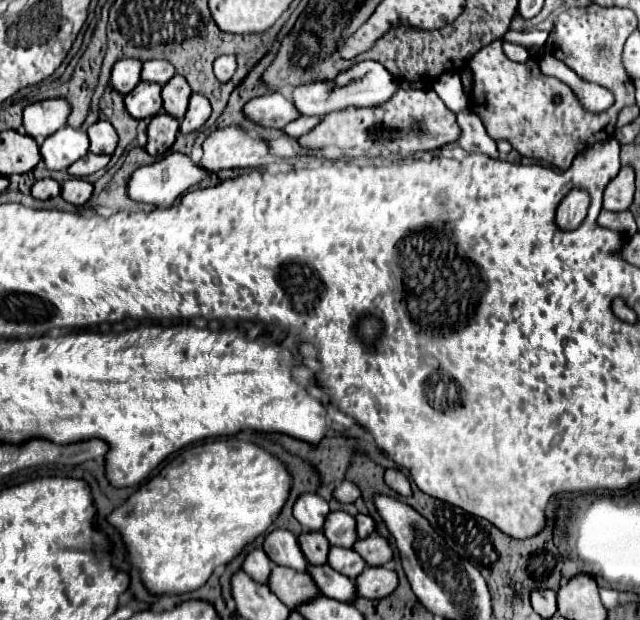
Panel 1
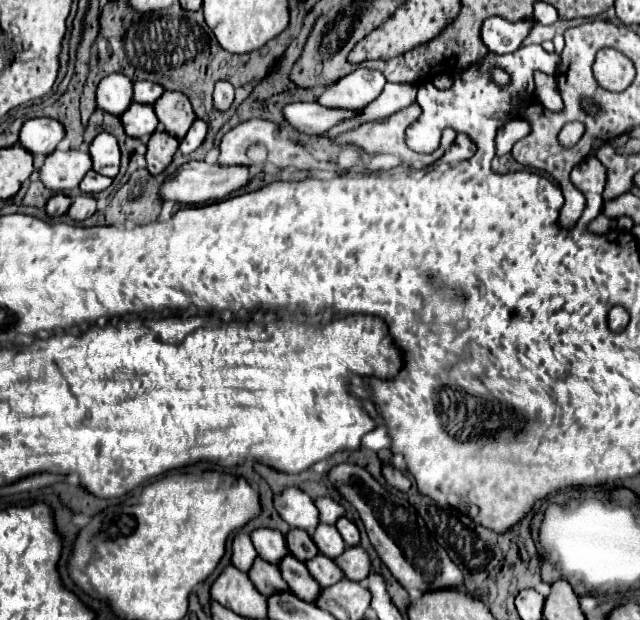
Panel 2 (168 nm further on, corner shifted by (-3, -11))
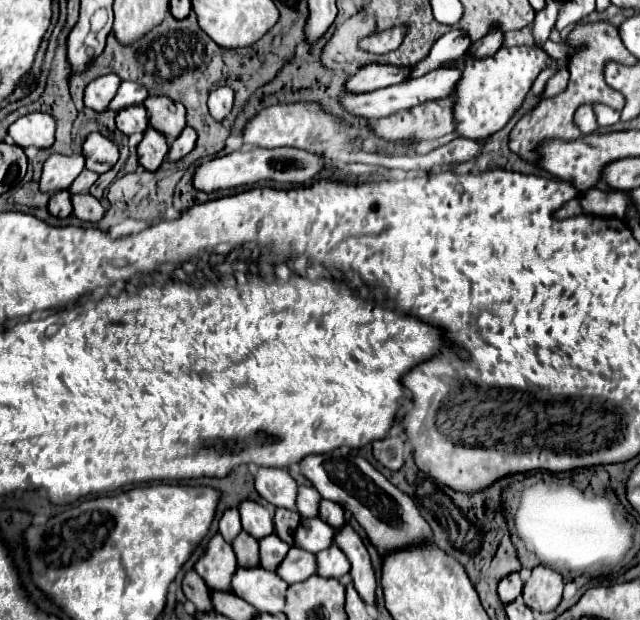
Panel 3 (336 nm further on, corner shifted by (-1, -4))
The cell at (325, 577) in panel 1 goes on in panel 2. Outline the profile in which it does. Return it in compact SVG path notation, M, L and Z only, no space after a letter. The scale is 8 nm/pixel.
M288 554L282 564L280 564L280 572L282 578L288 582L290 590L306 600L306 602L316 602L316 596L320 596L320 584L316 584L316 578L312 578L312 574L308 572L306 564L296 560L292 554Z

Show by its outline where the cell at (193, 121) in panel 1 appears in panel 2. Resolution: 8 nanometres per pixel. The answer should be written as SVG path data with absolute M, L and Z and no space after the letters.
M196 118L194 124L190 126L188 134L186 134L184 140L180 142L180 152L182 152L182 154L190 154L190 152L194 152L194 150L204 142L206 134L208 134L208 124L206 124L204 120Z

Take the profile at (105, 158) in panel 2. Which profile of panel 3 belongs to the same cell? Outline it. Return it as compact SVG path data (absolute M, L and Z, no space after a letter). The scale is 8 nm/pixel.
M90 133L84 141L86 169L94 173L106 173L118 161L118 147L100 133Z

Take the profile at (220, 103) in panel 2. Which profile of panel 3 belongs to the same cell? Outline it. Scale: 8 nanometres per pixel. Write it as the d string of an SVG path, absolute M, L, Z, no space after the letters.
M218 87L216 91L210 93L210 99L208 99L208 109L210 109L210 115L216 119L216 121L222 121L230 111L232 111L232 103L234 103L234 93L230 87Z

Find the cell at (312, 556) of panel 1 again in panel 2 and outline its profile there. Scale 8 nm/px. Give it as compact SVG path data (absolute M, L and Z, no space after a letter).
M290 530L288 536L286 536L286 542L288 542L288 550L290 550L300 562L306 562L306 560L310 560L312 556L318 554L318 548L316 548L314 540L312 540L310 534L304 532L304 530Z

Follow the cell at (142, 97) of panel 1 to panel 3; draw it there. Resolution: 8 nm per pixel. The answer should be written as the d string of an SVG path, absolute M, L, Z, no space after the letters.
M142 105L126 107L116 115L116 125L124 135L144 133L148 129L148 113Z

